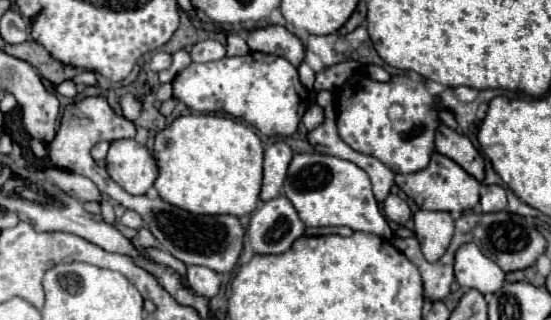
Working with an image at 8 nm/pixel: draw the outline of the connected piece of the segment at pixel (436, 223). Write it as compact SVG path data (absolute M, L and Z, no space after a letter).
M419 210L415 216L415 236L429 262L439 260L453 238L453 218L449 212Z

